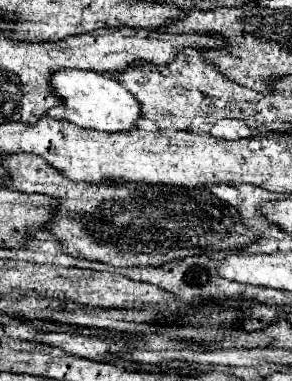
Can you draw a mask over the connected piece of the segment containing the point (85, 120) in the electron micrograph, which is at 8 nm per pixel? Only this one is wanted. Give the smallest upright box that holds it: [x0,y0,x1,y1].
[51,70,143,132]

